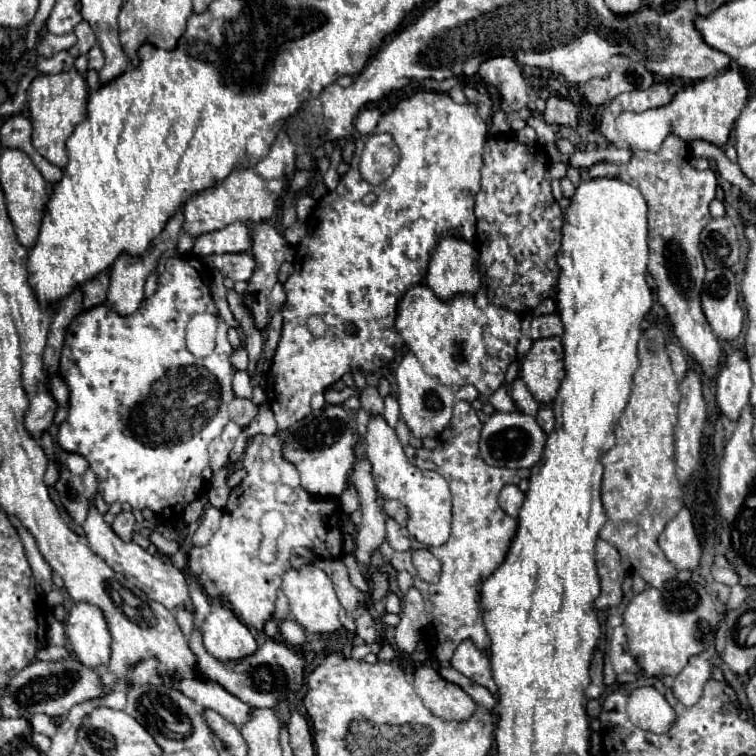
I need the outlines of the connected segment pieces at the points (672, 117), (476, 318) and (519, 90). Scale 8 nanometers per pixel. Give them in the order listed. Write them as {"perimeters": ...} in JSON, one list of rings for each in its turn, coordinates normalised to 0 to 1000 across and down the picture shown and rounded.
{"perimeters":[[[[962,91],[962,94],[951,97],[951,102],[930,104],[917,115],[906,115],[880,142],[858,144],[845,152],[821,149],[816,155],[816,171],[837,194],[864,200],[864,202],[872,200],[877,184],[888,176],[898,179],[906,187],[930,184],[930,187],[956,194],[964,184],[964,176],[967,176],[980,144],[988,136],[988,128],[991,128],[991,115],[985,112],[980,97],[972,91]]],[[[549,377],[528,396],[522,435],[541,464],[549,467],[562,493],[581,501],[597,517],[626,509],[636,522],[647,525],[663,512],[671,485],[684,475],[681,459],[649,446],[642,414],[628,403],[623,388],[607,388],[594,398],[583,398],[565,377]]],[[[676,75],[647,78],[634,89],[634,99],[642,110],[652,112],[663,123],[660,144],[652,149],[649,157],[649,179],[671,179],[673,163],[671,155],[681,147],[689,147],[700,136],[697,110],[689,97],[689,89]]]]}

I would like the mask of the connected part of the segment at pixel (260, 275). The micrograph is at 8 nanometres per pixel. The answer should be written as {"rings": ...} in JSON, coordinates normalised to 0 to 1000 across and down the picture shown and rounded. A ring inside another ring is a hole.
{"rings":[[[340,295],[335,300],[335,308],[332,308],[332,319],[335,319],[335,327],[332,327],[332,337],[337,343],[337,358],[327,374],[327,382],[324,388],[319,388],[319,401],[329,409],[335,425],[337,425],[337,433],[343,438],[348,438],[353,430],[356,430],[356,388],[361,382],[361,377],[366,374],[366,361],[369,361],[369,353],[372,348],[380,343],[380,319],[377,313],[356,295]]]}

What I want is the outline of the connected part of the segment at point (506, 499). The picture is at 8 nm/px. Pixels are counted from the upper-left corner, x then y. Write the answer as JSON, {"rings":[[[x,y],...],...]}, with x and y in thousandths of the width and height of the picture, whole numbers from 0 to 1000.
{"rings":[[[668,642],[660,652],[660,671],[676,681],[676,684],[684,684],[687,681],[687,673],[692,668],[692,657],[694,652],[684,644],[684,642]]]}

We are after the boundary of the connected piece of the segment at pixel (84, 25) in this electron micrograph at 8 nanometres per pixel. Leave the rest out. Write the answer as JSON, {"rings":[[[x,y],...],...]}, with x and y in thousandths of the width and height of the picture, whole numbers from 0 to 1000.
{"rings":[[[107,28],[102,36],[99,36],[99,46],[102,46],[102,60],[97,62],[104,73],[115,73],[118,65],[126,60],[126,44],[120,38],[120,33],[115,28]]]}

